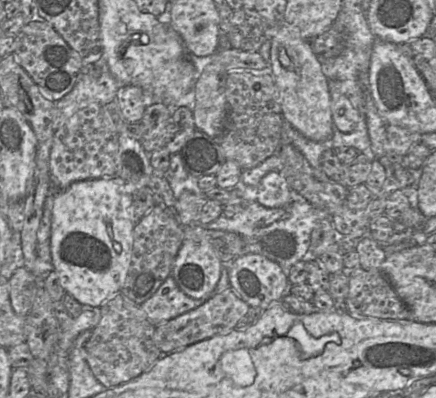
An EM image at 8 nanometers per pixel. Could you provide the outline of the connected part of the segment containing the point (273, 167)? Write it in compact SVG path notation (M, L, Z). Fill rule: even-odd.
M278 151L267 158L257 167L242 170L240 183L243 189L243 198L246 204L241 212L232 218L223 214L213 222L203 225L210 230L223 230L240 235L244 241L243 254L255 253L275 261L286 273L298 261L306 260L309 256L310 235L316 223L331 216L311 205L308 201L292 201L282 208L267 208L256 199L256 188L261 179L271 171L280 172L282 162Z

